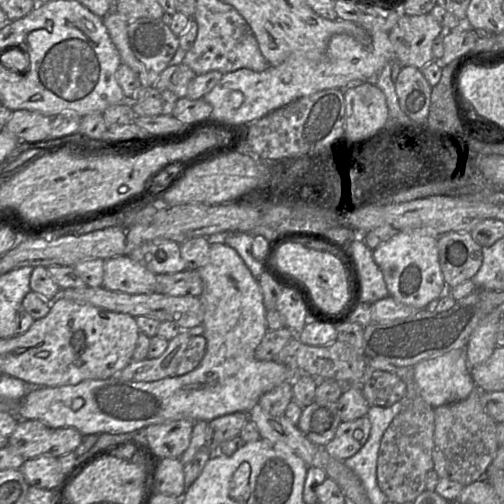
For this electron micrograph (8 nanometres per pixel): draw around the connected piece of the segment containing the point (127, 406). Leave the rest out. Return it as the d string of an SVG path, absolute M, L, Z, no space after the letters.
M208 238L210 251L208 261L198 269L203 282L203 291L199 296L202 303L203 336L206 339L206 352L200 364L182 376L166 377L153 382L128 381L113 376L107 379L90 379L75 385L57 387L33 387L14 407L19 419L39 420L58 428L75 428L83 436L89 434L124 434L145 429L152 424L189 419L191 421L210 421L234 412L248 413L258 404L261 396L285 382L292 382L305 373L291 370L277 360L257 360L254 352L268 331L266 307L258 280L236 250L223 243L222 238Z

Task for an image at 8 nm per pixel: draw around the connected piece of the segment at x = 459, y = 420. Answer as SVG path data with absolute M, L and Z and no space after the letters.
M474 389L464 400L434 408L434 446L432 458L439 478L447 478L467 486L485 477L495 458L499 444L497 422L484 410L481 392Z

